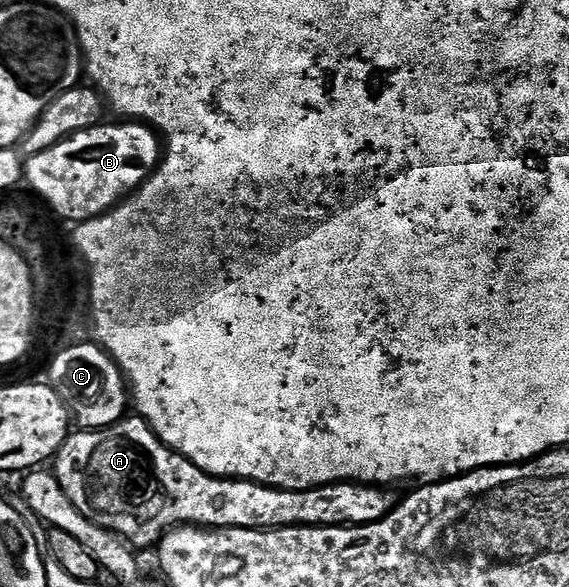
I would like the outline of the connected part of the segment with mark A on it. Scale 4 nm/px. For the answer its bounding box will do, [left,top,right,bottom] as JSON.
[52,416,280,548]

